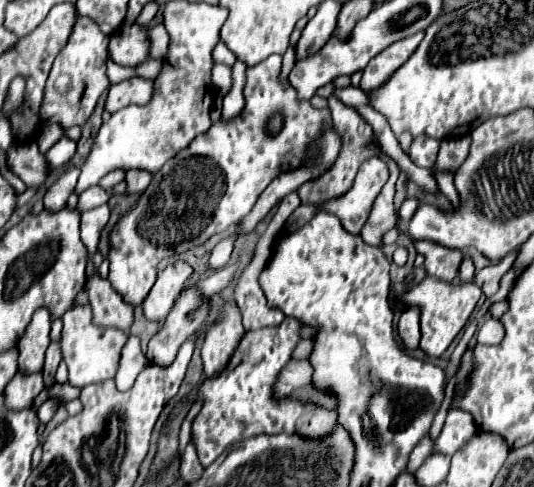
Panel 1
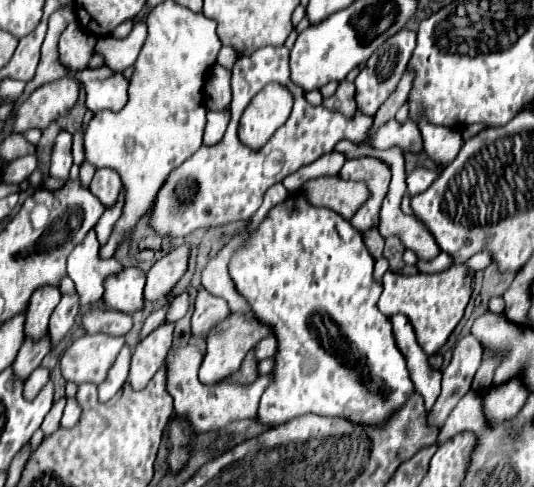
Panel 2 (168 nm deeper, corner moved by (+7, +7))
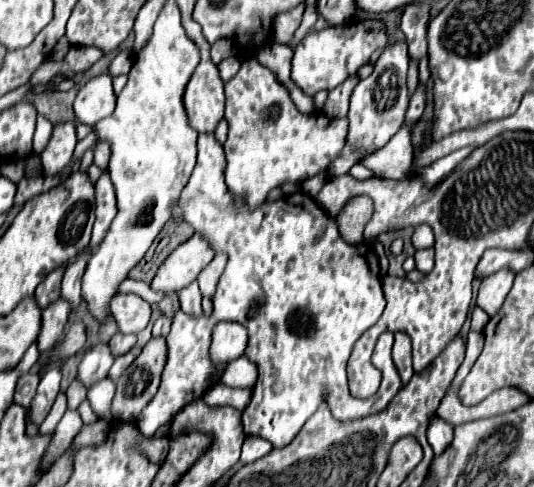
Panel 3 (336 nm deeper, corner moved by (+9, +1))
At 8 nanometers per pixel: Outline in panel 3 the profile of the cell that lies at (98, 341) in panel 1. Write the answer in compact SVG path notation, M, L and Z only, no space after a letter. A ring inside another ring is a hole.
M98 344L84 354L76 372L76 380L80 380L86 388L90 388L92 384L108 376L108 370L112 364L114 364L114 358L110 348L106 344Z

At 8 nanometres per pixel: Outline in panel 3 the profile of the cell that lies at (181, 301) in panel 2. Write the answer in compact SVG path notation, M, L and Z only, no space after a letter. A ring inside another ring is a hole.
M160 316L160 318L156 320L154 328L152 328L152 336L168 336L168 332L170 332L170 324L172 324L170 318Z

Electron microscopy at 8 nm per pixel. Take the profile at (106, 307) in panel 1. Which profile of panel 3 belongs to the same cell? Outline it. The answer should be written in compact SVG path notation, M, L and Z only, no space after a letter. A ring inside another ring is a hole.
M120 332L114 334L114 336L110 338L110 342L108 342L108 346L110 346L110 350L112 350L114 356L120 356L120 354L132 350L134 344L136 344L136 334L124 336L124 334L120 334Z

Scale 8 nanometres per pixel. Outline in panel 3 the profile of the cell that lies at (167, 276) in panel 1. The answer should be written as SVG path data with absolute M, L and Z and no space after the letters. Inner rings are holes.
M194 234L188 242L180 244L158 268L152 288L156 292L180 292L180 288L188 286L196 280L200 270L214 258L214 252L208 248L200 234Z

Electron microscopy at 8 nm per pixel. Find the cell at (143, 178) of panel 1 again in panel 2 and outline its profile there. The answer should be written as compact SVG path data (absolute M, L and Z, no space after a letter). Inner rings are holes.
M124 190L120 192L118 202L104 212L104 216L100 218L98 226L94 228L96 234L98 234L98 242L100 242L100 244L106 244L106 240L108 240L108 236L110 236L110 232L112 232L112 226L116 224L116 220L118 220L120 214L122 214L122 206L124 206Z

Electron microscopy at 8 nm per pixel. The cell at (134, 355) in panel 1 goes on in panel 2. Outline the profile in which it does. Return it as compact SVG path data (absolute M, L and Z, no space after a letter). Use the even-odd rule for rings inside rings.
M124 346L116 358L116 362L112 364L112 368L108 370L108 376L102 384L98 384L98 400L108 402L126 382L128 376L128 368L130 368L130 348Z

